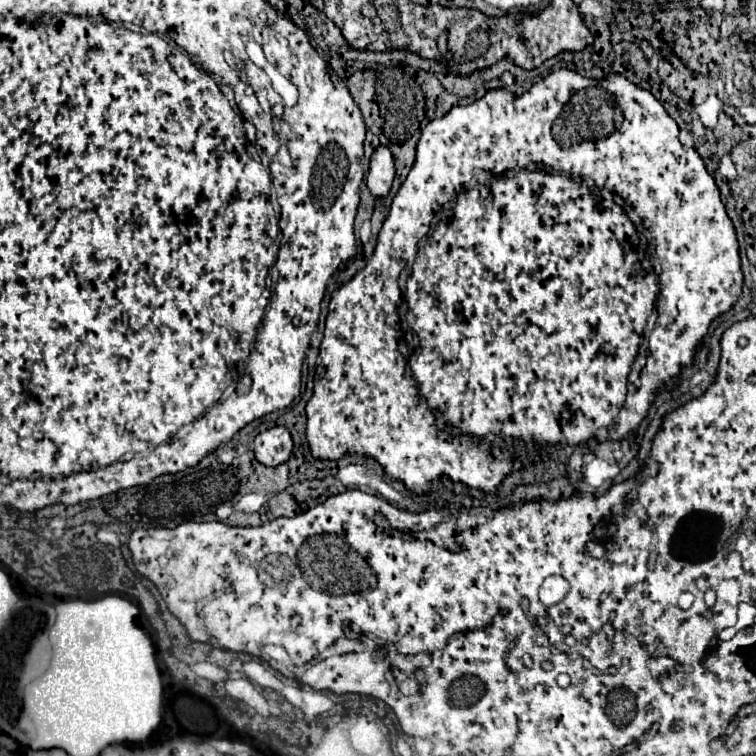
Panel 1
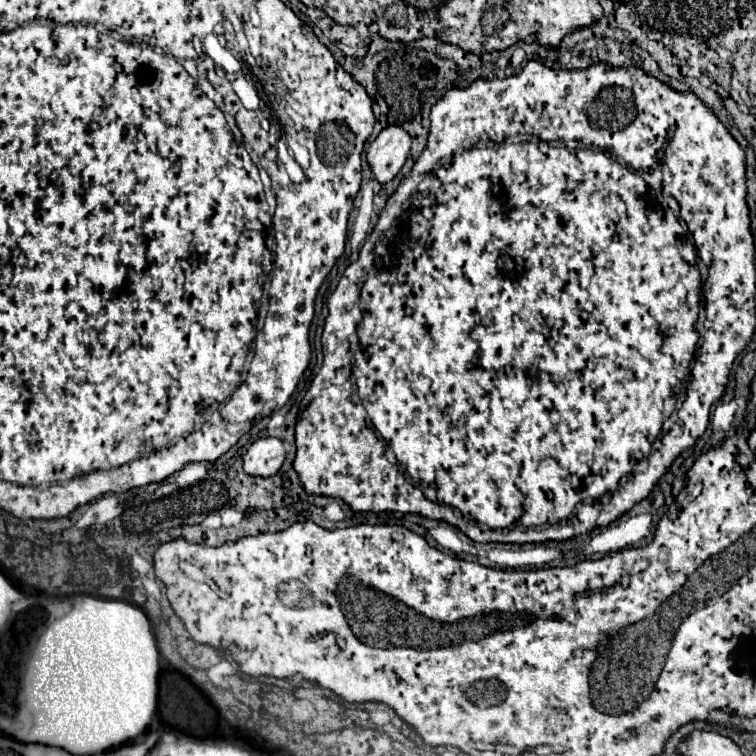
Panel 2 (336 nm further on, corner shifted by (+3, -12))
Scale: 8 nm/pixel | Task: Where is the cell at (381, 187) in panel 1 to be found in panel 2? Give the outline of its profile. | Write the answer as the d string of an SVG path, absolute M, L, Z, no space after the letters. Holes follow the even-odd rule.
M401 126L383 128L375 142L369 146L367 162L377 178L377 182L385 184L397 176L403 168L411 150L411 136Z

